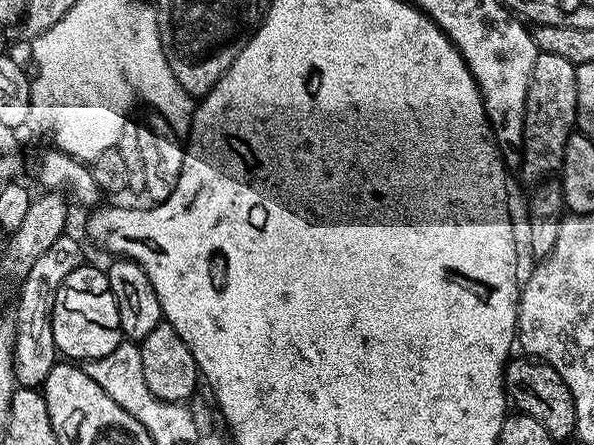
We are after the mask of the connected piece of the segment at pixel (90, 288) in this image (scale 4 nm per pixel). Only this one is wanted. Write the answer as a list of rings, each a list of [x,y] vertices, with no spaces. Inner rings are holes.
[[[90,263],[79,265],[69,271],[69,275],[65,275],[51,302],[49,316],[55,348],[72,362],[96,361],[109,355],[109,351],[113,351],[121,343],[117,299],[113,299],[106,272]]]

